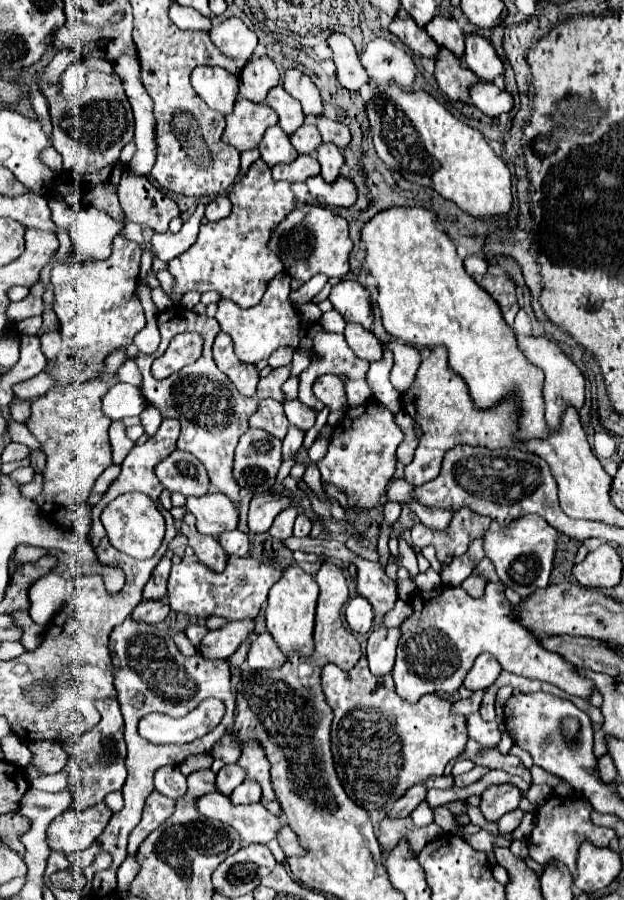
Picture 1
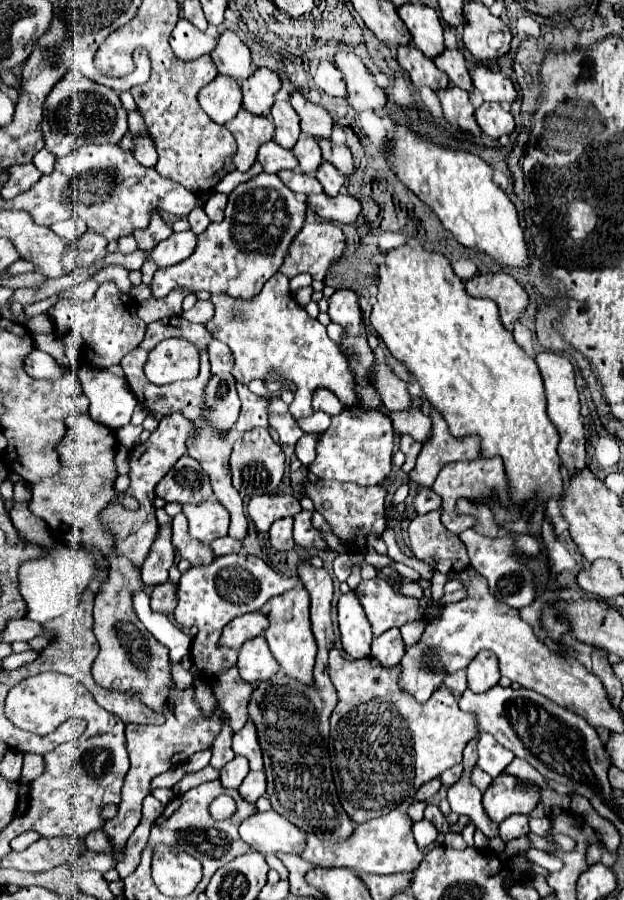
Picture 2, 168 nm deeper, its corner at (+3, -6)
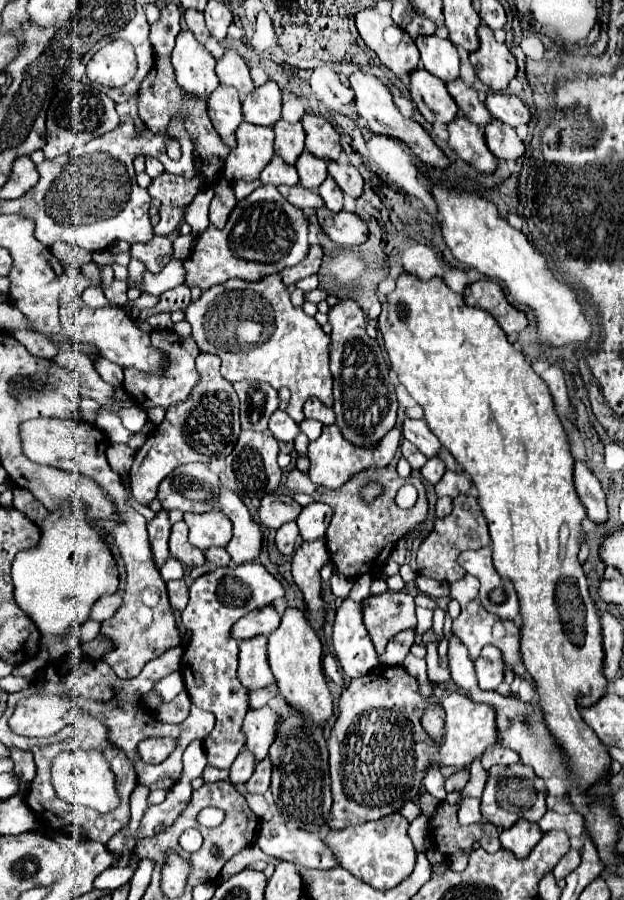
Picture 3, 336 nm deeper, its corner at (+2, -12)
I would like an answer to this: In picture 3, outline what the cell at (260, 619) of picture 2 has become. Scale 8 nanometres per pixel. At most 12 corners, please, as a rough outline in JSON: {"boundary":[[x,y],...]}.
{"boundary":[[275,607],[247,613],[233,625],[237,641],[269,637],[281,617]]}

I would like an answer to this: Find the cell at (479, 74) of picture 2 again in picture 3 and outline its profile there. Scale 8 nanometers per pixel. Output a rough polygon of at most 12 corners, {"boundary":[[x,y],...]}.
{"boundary":[[487,95],[497,121],[513,129],[531,121],[527,105],[515,95]]}

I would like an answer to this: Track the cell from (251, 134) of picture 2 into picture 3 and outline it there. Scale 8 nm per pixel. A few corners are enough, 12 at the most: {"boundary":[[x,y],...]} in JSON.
{"boundary":[[243,121],[227,181],[255,181],[273,157],[273,127]]}

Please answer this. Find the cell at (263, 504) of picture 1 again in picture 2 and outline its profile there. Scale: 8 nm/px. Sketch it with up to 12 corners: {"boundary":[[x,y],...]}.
{"boundary":[[262,495],[248,503],[258,533],[302,507],[294,495]]}

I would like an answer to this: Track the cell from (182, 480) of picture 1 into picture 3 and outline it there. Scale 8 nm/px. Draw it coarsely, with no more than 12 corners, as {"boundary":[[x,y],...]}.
{"boundary":[[187,463],[161,481],[163,509],[219,509],[219,475]]}

